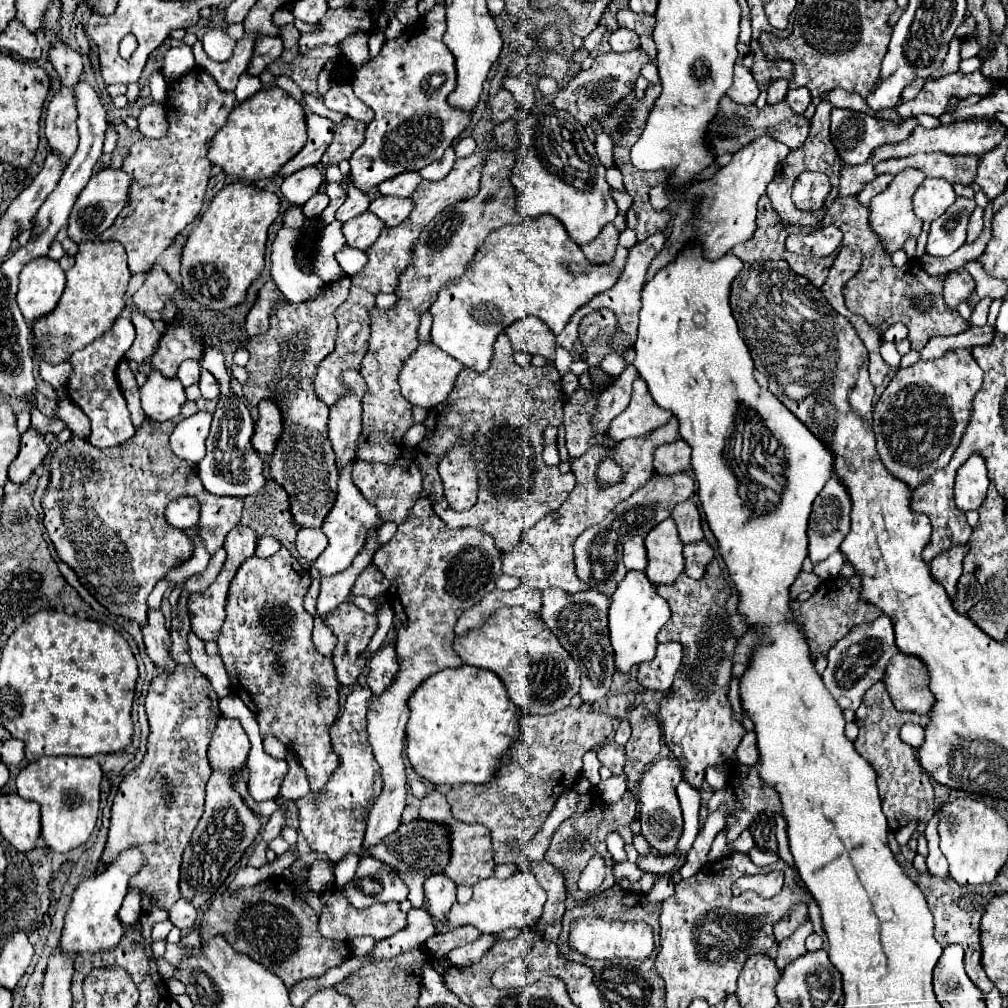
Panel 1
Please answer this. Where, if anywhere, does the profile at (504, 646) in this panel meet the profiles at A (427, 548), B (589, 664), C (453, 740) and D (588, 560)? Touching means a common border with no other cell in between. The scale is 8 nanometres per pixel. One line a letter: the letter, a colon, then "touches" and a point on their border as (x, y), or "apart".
A: touches (456, 653)
B: touches (563, 649)
C: touches (499, 679)
D: apart

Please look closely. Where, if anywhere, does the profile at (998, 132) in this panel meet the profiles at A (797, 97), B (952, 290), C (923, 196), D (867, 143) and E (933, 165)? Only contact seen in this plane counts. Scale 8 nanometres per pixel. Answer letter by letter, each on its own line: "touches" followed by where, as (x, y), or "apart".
A: apart
B: apart
C: apart
D: touches (896, 143)
E: touches (927, 153)

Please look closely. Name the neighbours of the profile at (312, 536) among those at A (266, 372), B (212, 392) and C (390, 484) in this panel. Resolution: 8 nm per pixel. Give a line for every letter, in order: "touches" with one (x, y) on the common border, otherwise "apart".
A: touches (309, 528)
B: apart
C: apart

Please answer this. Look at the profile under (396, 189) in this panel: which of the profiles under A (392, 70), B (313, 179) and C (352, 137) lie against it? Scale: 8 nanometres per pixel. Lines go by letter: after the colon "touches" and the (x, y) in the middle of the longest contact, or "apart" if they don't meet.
A: touches (397, 175)
B: apart
C: apart

